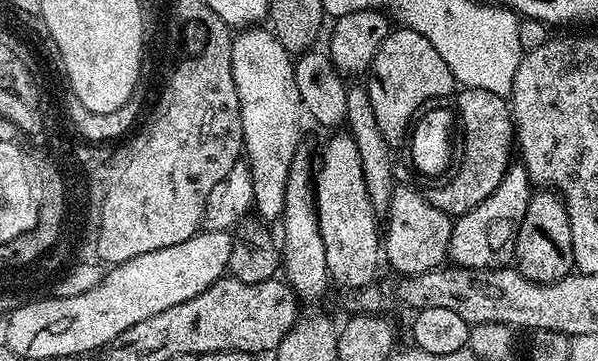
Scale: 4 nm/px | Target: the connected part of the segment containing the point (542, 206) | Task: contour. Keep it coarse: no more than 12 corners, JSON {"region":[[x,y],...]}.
{"region":[[531,193],[514,262],[533,282],[575,269],[561,194]]}

